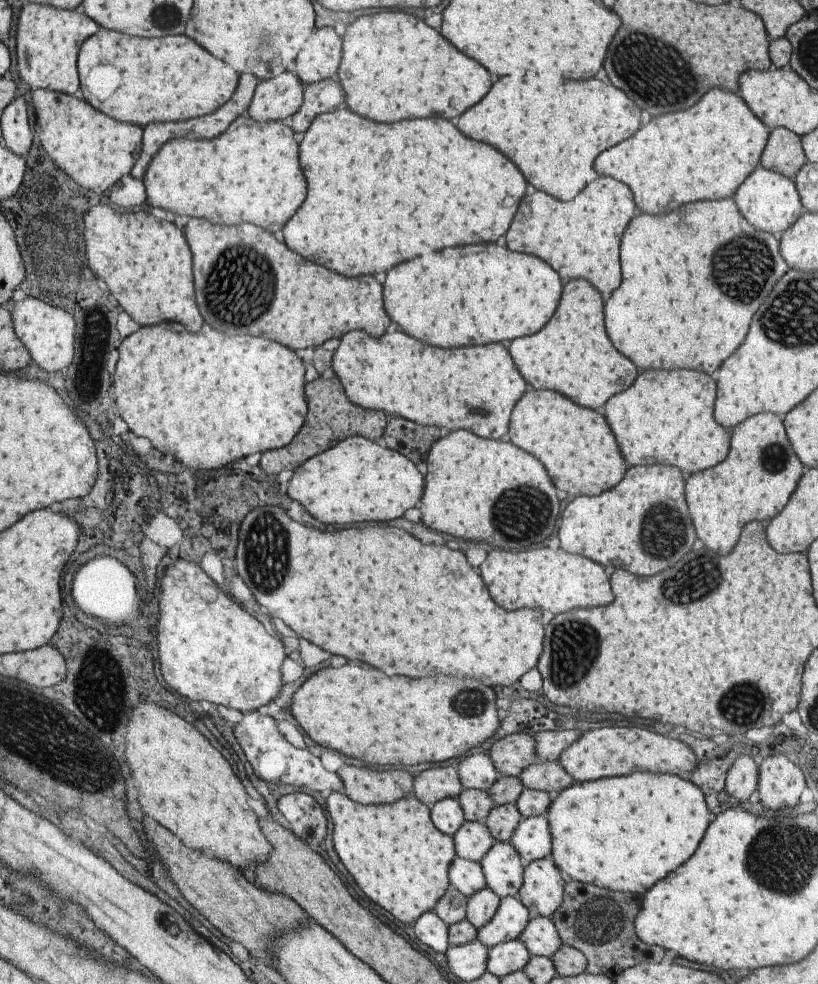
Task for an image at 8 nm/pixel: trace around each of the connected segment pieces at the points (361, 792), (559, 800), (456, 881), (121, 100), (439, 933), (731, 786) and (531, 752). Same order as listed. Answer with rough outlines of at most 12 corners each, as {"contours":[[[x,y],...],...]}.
{"contours":[[[344,765],[345,795],[363,805],[413,794],[406,770]],[[662,772],[574,782],[550,802],[569,879],[646,894],[711,826]],[[457,857],[448,870],[451,887],[464,896],[487,888],[479,862]],[[102,27],[82,100],[143,128],[211,115],[241,76],[185,34]],[[433,910],[412,927],[419,943],[445,953],[450,928]],[[740,756],[725,791],[746,804],[755,798],[759,760]],[[534,735],[504,736],[490,746],[496,770],[519,777],[540,762]]]}

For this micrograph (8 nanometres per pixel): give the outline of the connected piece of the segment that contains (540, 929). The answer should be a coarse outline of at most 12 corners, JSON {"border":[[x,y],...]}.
{"border":[[530,917],[519,939],[531,956],[563,944],[555,921]]}

